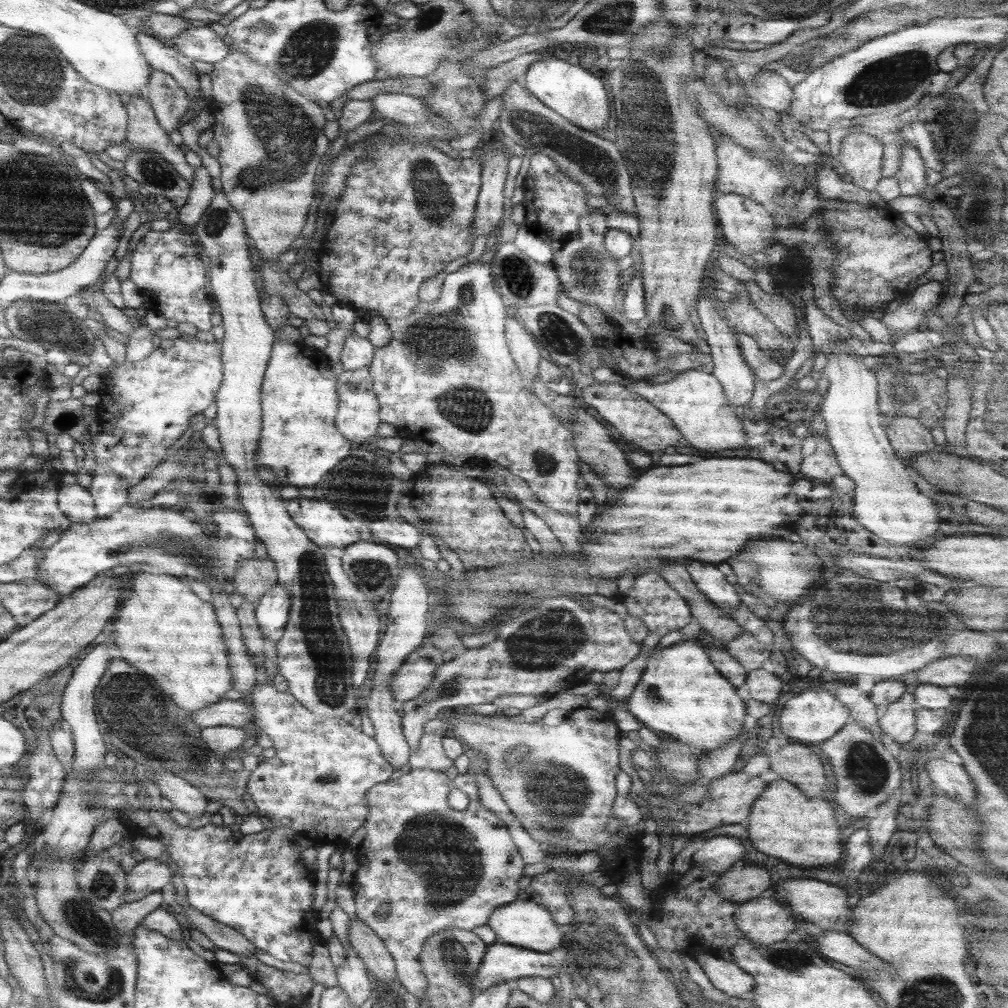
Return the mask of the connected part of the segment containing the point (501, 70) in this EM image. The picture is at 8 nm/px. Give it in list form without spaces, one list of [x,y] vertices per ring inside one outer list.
[[[531,52],[521,54],[512,60],[503,62],[488,71],[485,71],[483,87],[487,94],[487,100],[502,94],[509,84],[515,80],[523,79],[528,67],[537,60],[554,57],[552,52]]]

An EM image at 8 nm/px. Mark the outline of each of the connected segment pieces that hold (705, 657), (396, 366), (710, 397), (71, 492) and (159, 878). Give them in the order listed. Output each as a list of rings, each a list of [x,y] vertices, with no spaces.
[[[680,639],[677,643],[672,646],[656,649],[648,658],[642,671],[642,676],[636,685],[636,688],[632,691],[629,696],[629,703],[626,706],[626,710],[633,714],[644,726],[651,728],[655,733],[668,736],[670,738],[680,739],[684,744],[692,745],[697,749],[708,752],[715,748],[724,746],[733,736],[740,734],[744,737],[744,729],[742,720],[746,716],[745,700],[738,696],[737,688],[745,684],[745,680],[748,671],[723,647],[724,643],[714,642],[714,640],[706,640],[705,644],[699,644],[696,640]]]
[[[475,261],[475,263],[468,263],[468,265],[460,267],[455,272],[446,274],[441,286],[440,296],[435,301],[419,301],[408,316],[397,318],[396,320],[393,318],[385,320],[390,327],[392,338],[388,345],[376,348],[372,363],[368,366],[370,378],[373,380],[373,391],[379,403],[380,420],[395,426],[400,437],[440,444],[440,448],[448,454],[452,454],[452,456],[464,456],[471,462],[472,460],[496,462],[496,464],[508,468],[514,476],[522,478],[520,482],[528,482],[529,489],[536,494],[536,498],[544,506],[548,506],[548,508],[552,508],[556,512],[562,512],[562,514],[576,516],[576,508],[578,508],[579,502],[578,494],[581,490],[582,480],[578,466],[579,456],[573,443],[573,432],[568,427],[564,427],[552,410],[544,406],[533,392],[523,385],[520,371],[518,371],[518,367],[516,367],[512,359],[512,354],[508,352],[509,349],[505,339],[505,324],[510,311],[511,308],[497,291],[489,264]]]
[[[688,370],[667,382],[651,385],[645,380],[629,380],[625,387],[665,414],[678,428],[682,438],[696,450],[716,452],[726,448],[748,446],[745,442],[744,426],[735,410],[728,405],[722,385],[715,376],[712,376],[712,373]]]
[[[78,484],[59,488],[57,503],[72,523],[89,523],[98,519],[91,492]]]
[[[158,860],[138,862],[127,873],[128,888],[126,888],[125,902],[130,903],[144,899],[148,894],[158,893],[173,877],[174,868],[168,864],[162,864]]]

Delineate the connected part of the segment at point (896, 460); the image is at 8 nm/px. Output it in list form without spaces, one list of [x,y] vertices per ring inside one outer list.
[[[838,340],[828,345],[832,353],[827,355],[828,363],[822,369],[822,377],[830,383],[822,393],[824,435],[833,448],[840,468],[855,482],[852,514],[858,524],[892,544],[906,544],[914,548],[920,544],[918,538],[930,538],[936,534],[940,518],[934,501],[920,494],[910,480],[910,468],[891,447],[884,418],[879,411],[879,384],[874,369],[866,368],[861,356],[842,345],[845,341]]]

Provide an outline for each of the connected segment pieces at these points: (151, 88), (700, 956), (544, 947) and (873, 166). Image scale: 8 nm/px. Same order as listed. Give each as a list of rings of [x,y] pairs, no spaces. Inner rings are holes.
[[[153,70],[151,79],[143,90],[143,96],[153,108],[160,126],[167,133],[179,130],[184,123],[180,119],[188,112],[189,98],[169,74]]]
[[[698,952],[695,962],[709,981],[724,994],[739,997],[753,990],[753,979],[735,962],[723,960],[714,953]]]
[[[515,901],[499,906],[489,916],[487,925],[495,932],[496,942],[533,950],[533,952],[551,952],[560,948],[562,933],[547,908],[534,901]]]
[[[848,132],[844,136],[837,159],[852,178],[852,184],[864,190],[875,190],[877,182],[882,179],[884,143],[863,132]]]

